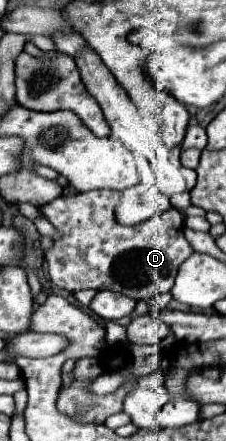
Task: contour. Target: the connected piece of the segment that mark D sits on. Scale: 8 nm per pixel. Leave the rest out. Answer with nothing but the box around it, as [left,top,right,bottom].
[43,190,193,300]

